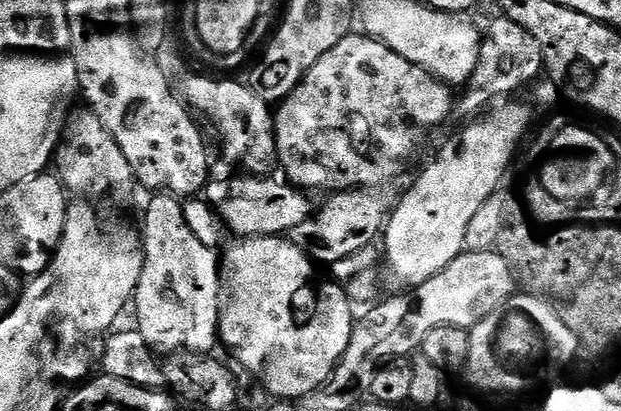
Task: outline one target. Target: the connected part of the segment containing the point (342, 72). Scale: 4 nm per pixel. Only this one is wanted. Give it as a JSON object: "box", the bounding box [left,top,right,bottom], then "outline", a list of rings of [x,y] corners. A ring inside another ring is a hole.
{"box":[276,36,455,191],"outline":[[[347,36],[331,47],[305,72],[295,91],[276,106],[277,161],[285,168],[284,176],[302,191],[380,190],[380,185],[395,180],[408,167],[409,160],[453,109],[455,113],[454,90],[446,82],[415,63],[407,63],[403,55],[395,55],[374,37],[360,36]]]}

